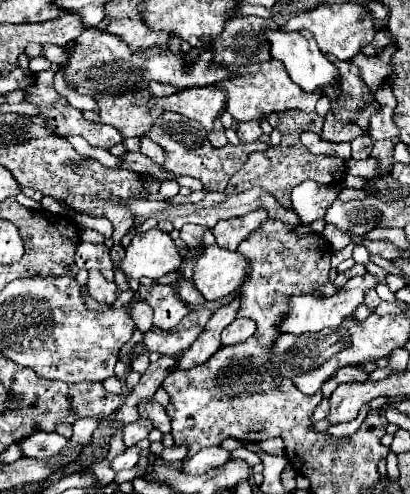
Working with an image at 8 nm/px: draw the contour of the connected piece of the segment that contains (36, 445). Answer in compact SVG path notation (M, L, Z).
M42 432L42 434L32 434L30 438L24 438L18 446L22 450L22 456L50 458L60 454L60 450L66 446L66 438L56 432Z

